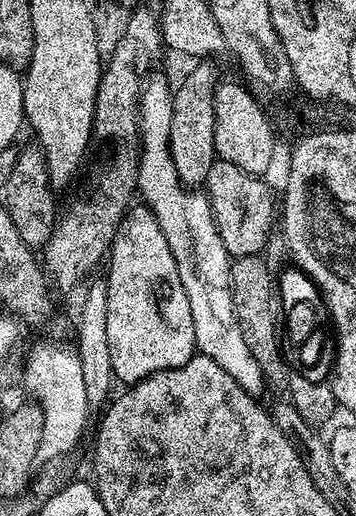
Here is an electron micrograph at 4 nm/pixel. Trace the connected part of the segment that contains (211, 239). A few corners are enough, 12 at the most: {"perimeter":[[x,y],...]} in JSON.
{"perimeter":[[171,84],[136,104],[137,194],[188,293],[195,348],[258,397],[232,256],[210,200],[172,165]]}

